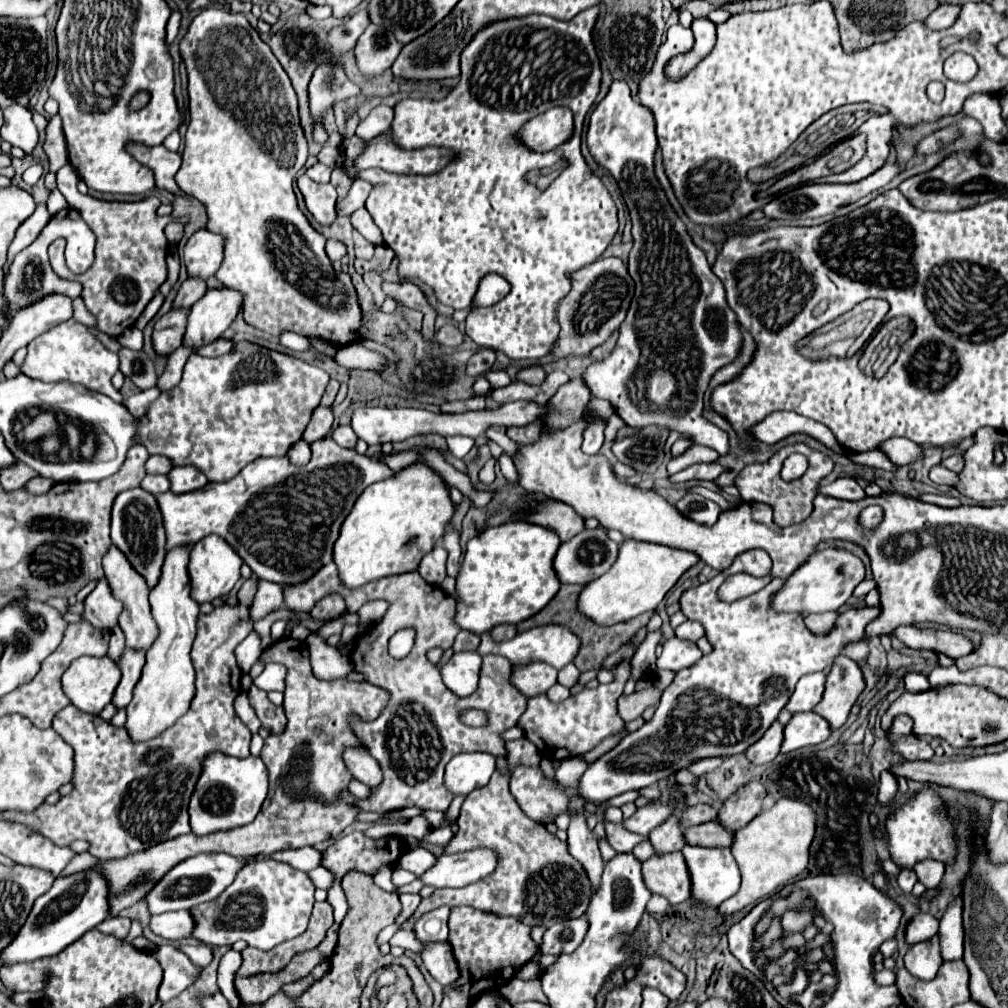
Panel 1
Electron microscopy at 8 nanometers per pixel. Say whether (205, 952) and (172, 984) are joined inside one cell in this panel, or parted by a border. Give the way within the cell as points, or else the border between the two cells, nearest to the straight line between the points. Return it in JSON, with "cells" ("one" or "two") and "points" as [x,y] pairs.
{"cells":"two","points":[[177,947],[179,950],[182,950],[182,952],[184,952],[192,960],[193,964],[196,964],[197,966],[199,966],[199,968],[202,969]]}

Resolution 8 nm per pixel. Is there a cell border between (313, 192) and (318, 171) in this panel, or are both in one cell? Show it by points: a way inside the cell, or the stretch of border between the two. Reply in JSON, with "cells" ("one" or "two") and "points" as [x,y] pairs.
{"cells":"two","points":[[303,172],[312,180],[319,181],[322,184],[330,183]]}

